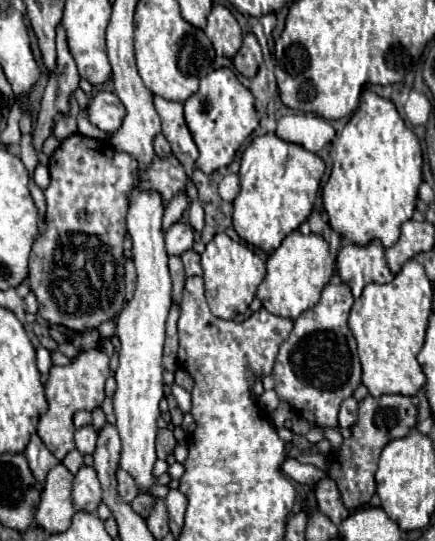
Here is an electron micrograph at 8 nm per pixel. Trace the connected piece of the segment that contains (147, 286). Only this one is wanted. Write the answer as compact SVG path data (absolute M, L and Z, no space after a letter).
M132 191L130 211L128 211L128 233L132 239L134 265L138 273L138 283L134 299L124 305L116 317L116 333L120 337L120 365L116 369L118 389L114 393L114 415L116 429L122 439L122 459L120 467L126 469L138 487L152 487L156 479L152 477L152 467L156 461L154 437L156 419L160 415L158 403L164 397L162 381L162 347L166 339L166 317L172 305L172 281L168 273L168 255L164 247L162 233L164 207L156 191Z

